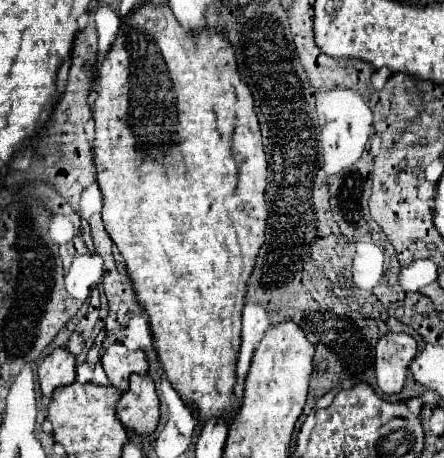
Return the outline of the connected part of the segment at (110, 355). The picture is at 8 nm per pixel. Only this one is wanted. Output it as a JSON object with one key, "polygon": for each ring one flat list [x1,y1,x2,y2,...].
{"polygon":[[115,343,105,349,101,355,101,365,111,385,119,387,121,391,129,389,129,377,133,373,145,375,149,369,147,357,143,351,129,351,125,345]]}

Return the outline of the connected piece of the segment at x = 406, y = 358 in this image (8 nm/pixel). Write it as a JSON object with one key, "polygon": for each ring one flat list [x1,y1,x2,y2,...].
{"polygon":[[387,333,375,347,377,385,385,395,395,395,403,389,407,365,417,355,417,343,405,333]]}

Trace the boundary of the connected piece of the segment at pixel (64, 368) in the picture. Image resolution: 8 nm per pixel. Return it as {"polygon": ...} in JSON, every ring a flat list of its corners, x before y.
{"polygon":[[65,347,53,349,39,365,39,381,41,381,41,391,45,397,51,397,51,393,57,387,73,383,75,357]]}

